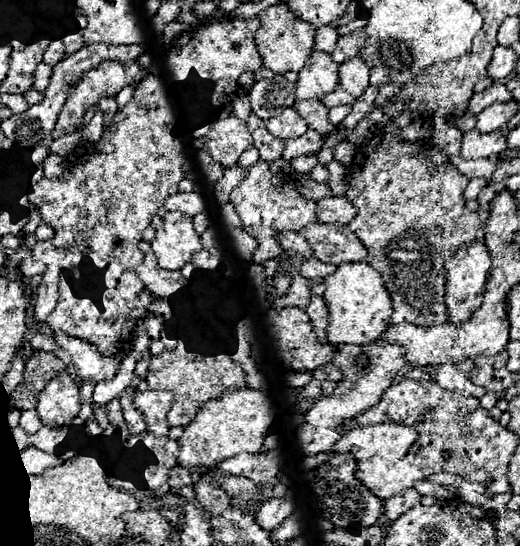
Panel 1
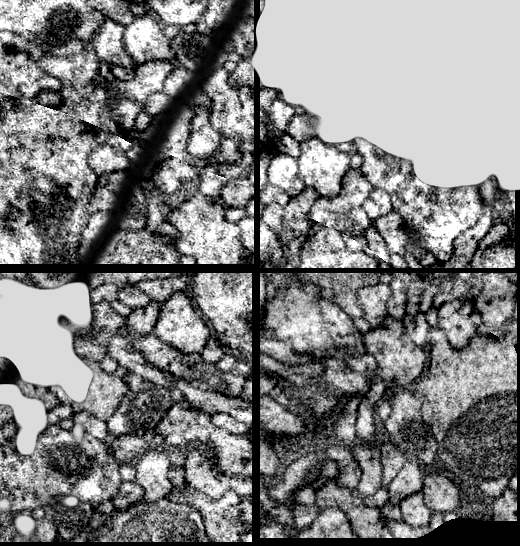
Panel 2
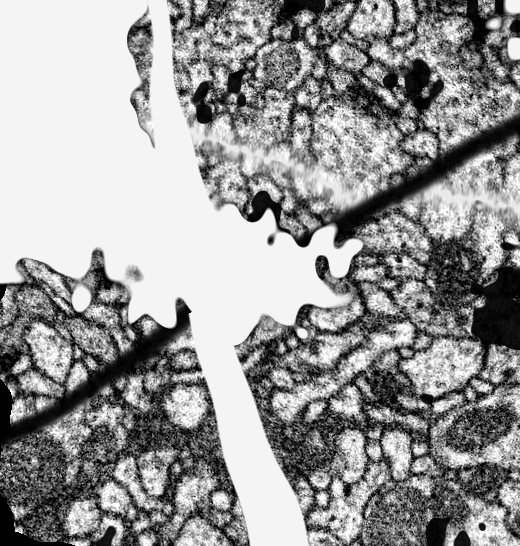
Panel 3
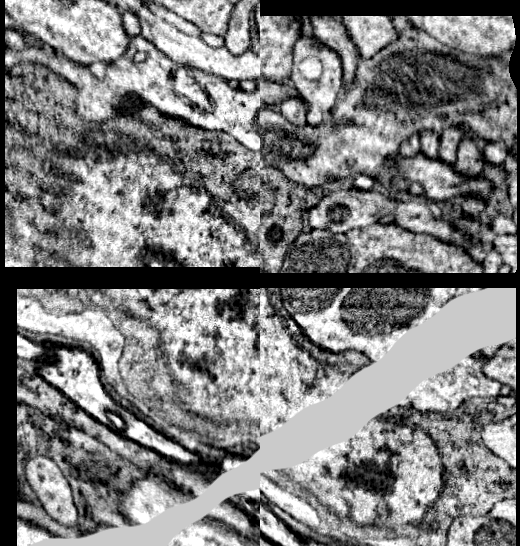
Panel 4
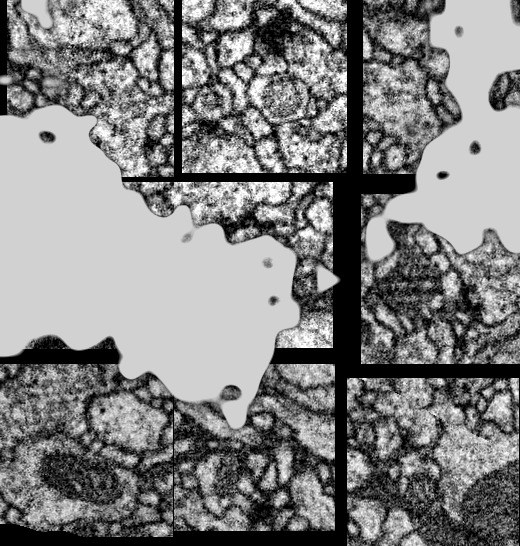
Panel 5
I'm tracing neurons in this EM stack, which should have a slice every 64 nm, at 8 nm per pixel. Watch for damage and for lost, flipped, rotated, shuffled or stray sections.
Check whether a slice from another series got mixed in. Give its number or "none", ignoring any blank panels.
4

